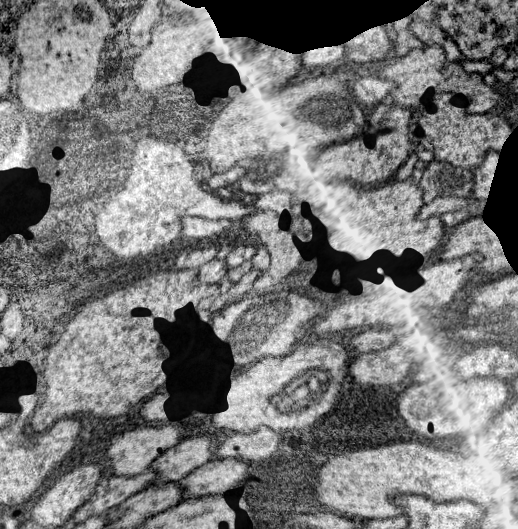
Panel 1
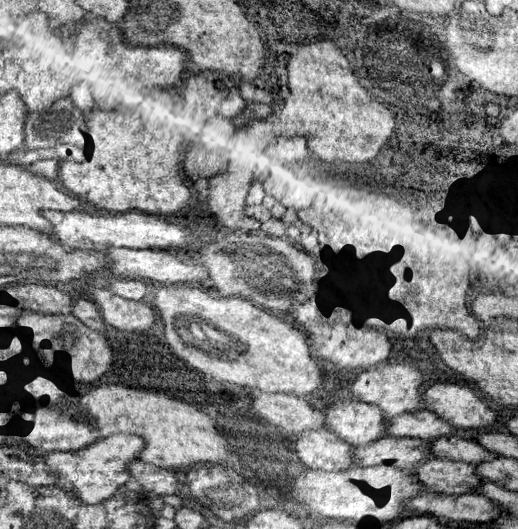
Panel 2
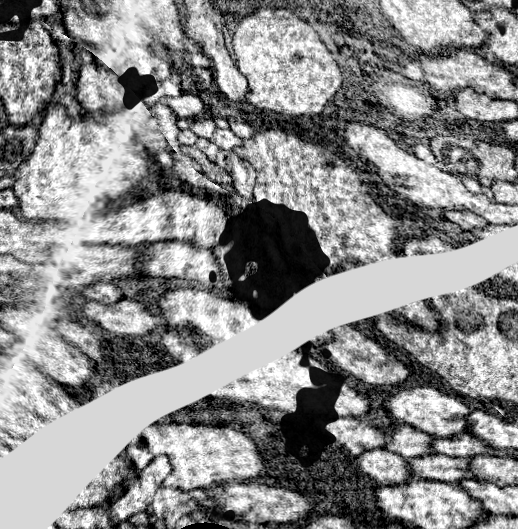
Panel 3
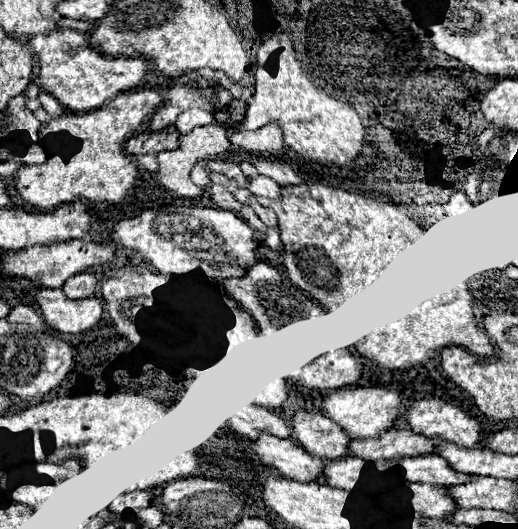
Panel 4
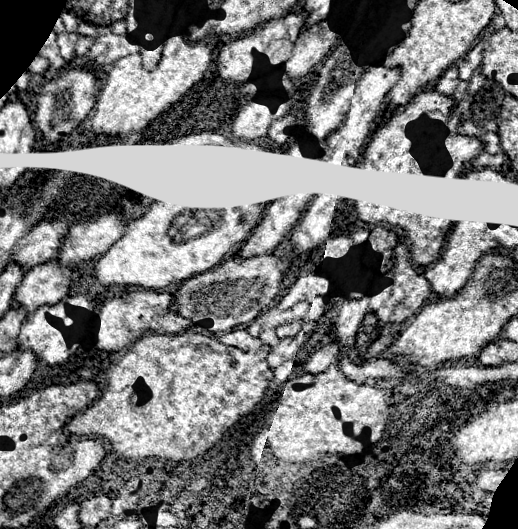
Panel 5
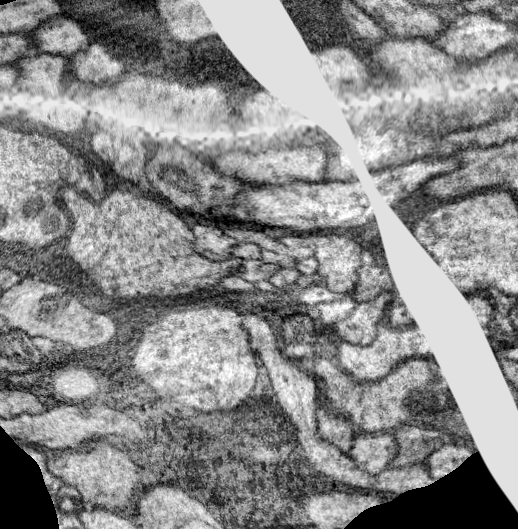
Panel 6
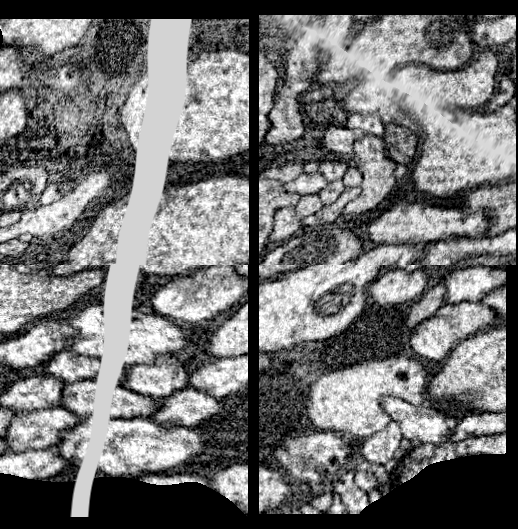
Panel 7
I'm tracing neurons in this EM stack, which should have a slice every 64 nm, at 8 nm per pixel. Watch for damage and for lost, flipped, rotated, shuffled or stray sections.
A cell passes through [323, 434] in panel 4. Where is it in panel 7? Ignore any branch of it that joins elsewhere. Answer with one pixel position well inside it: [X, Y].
[155, 381]

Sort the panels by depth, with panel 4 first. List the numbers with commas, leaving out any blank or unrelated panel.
4, 1, 2, 5, 7, 3, 6

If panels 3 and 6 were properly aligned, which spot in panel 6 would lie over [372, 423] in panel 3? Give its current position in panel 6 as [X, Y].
[94, 86]

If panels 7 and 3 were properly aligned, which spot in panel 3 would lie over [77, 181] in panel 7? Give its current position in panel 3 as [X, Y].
[394, 141]

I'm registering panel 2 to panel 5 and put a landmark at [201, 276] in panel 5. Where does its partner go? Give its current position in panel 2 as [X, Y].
[262, 306]

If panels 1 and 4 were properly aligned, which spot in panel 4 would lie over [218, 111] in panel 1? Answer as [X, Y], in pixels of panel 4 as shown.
[222, 16]

